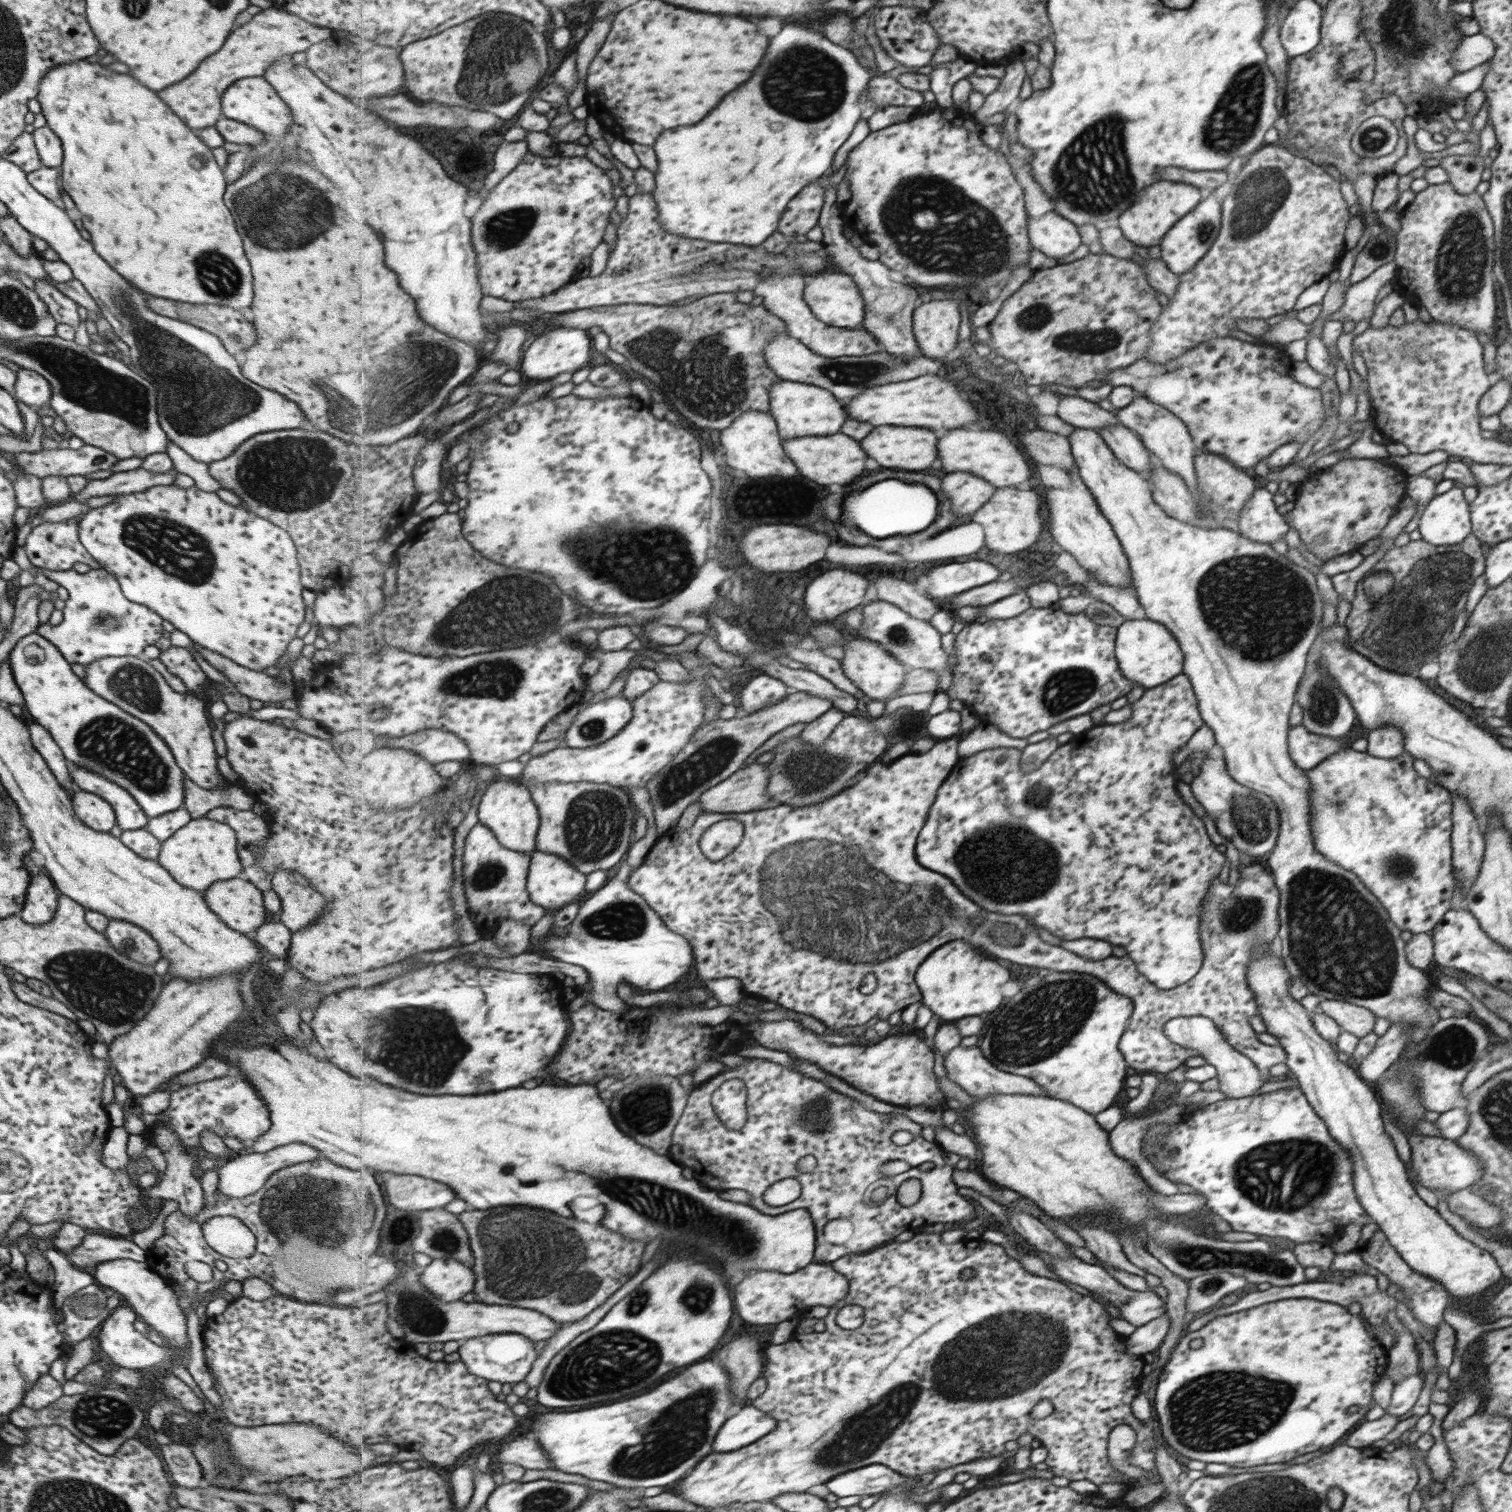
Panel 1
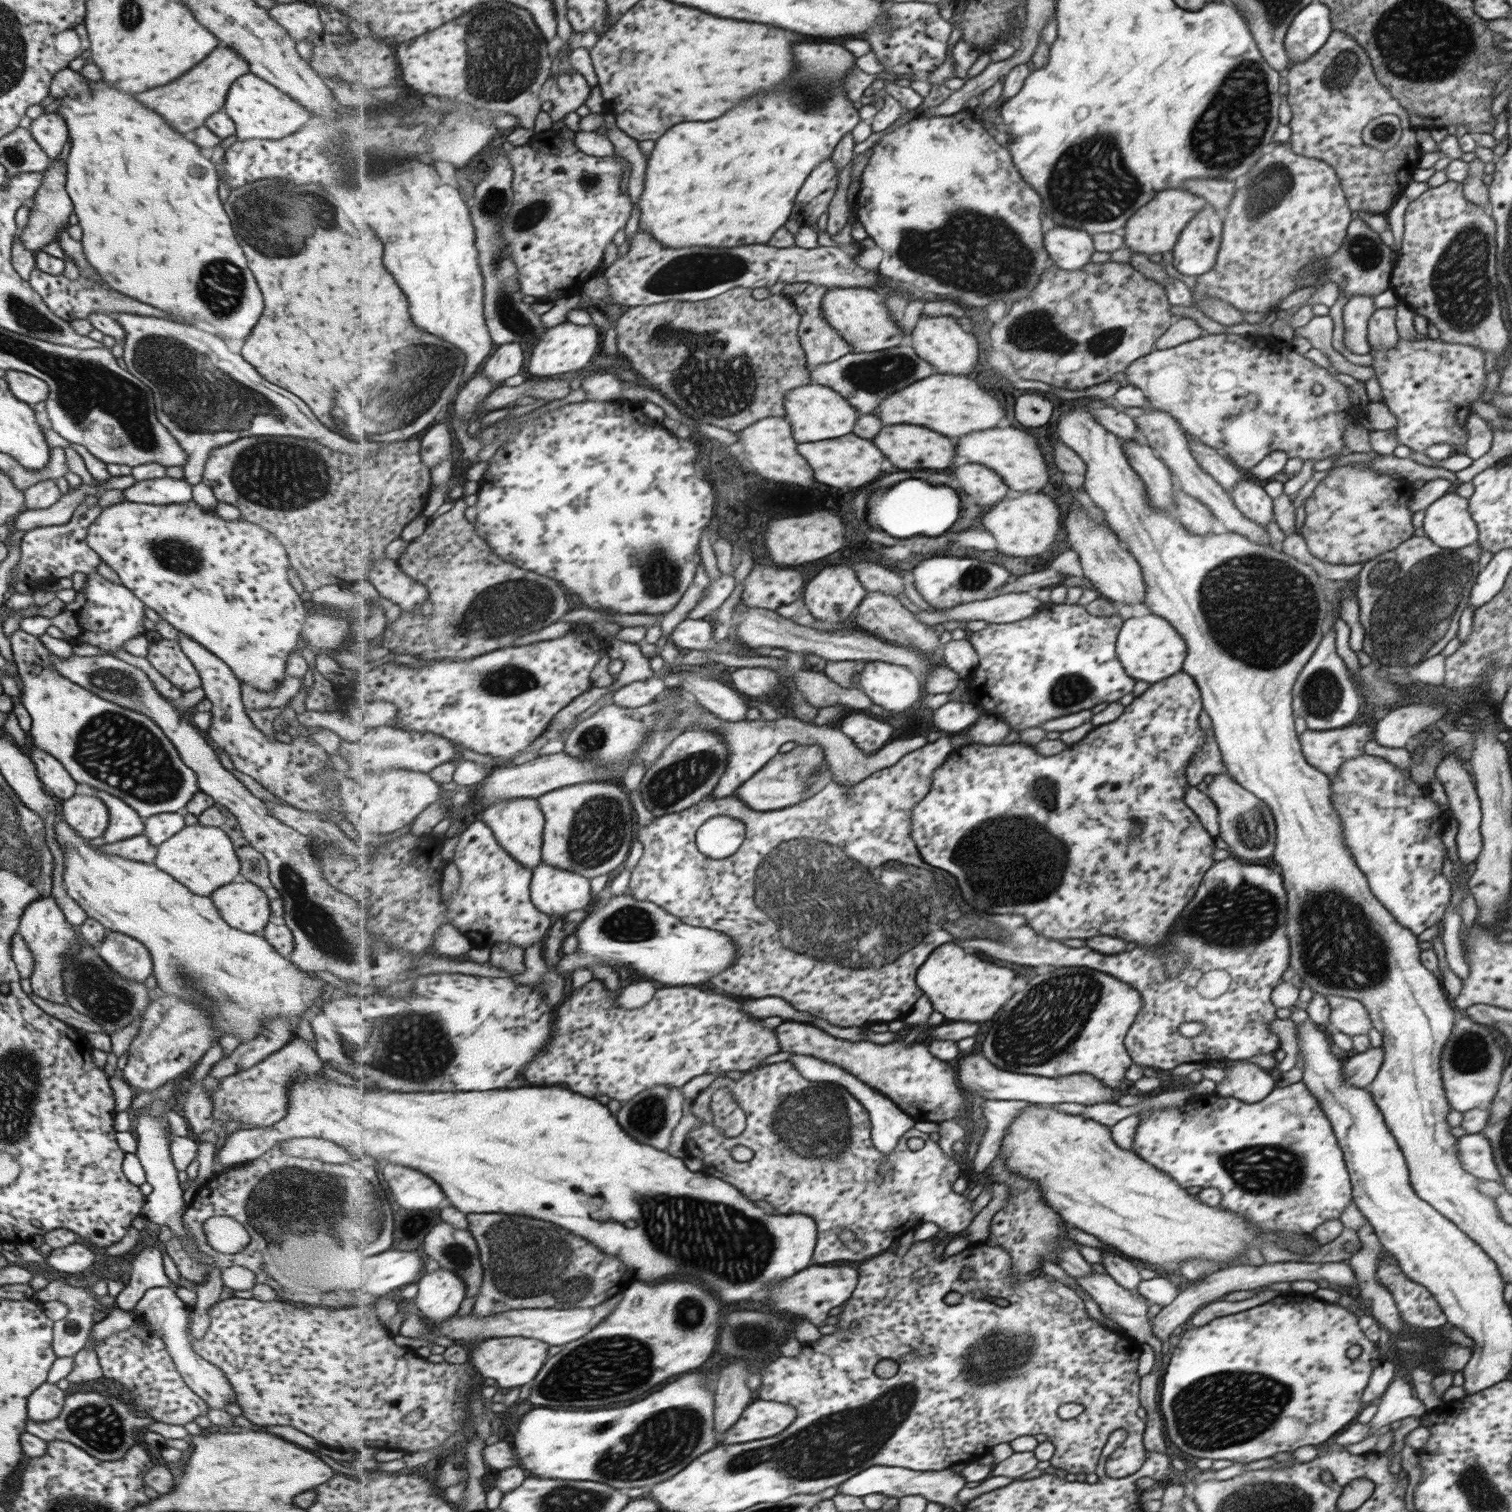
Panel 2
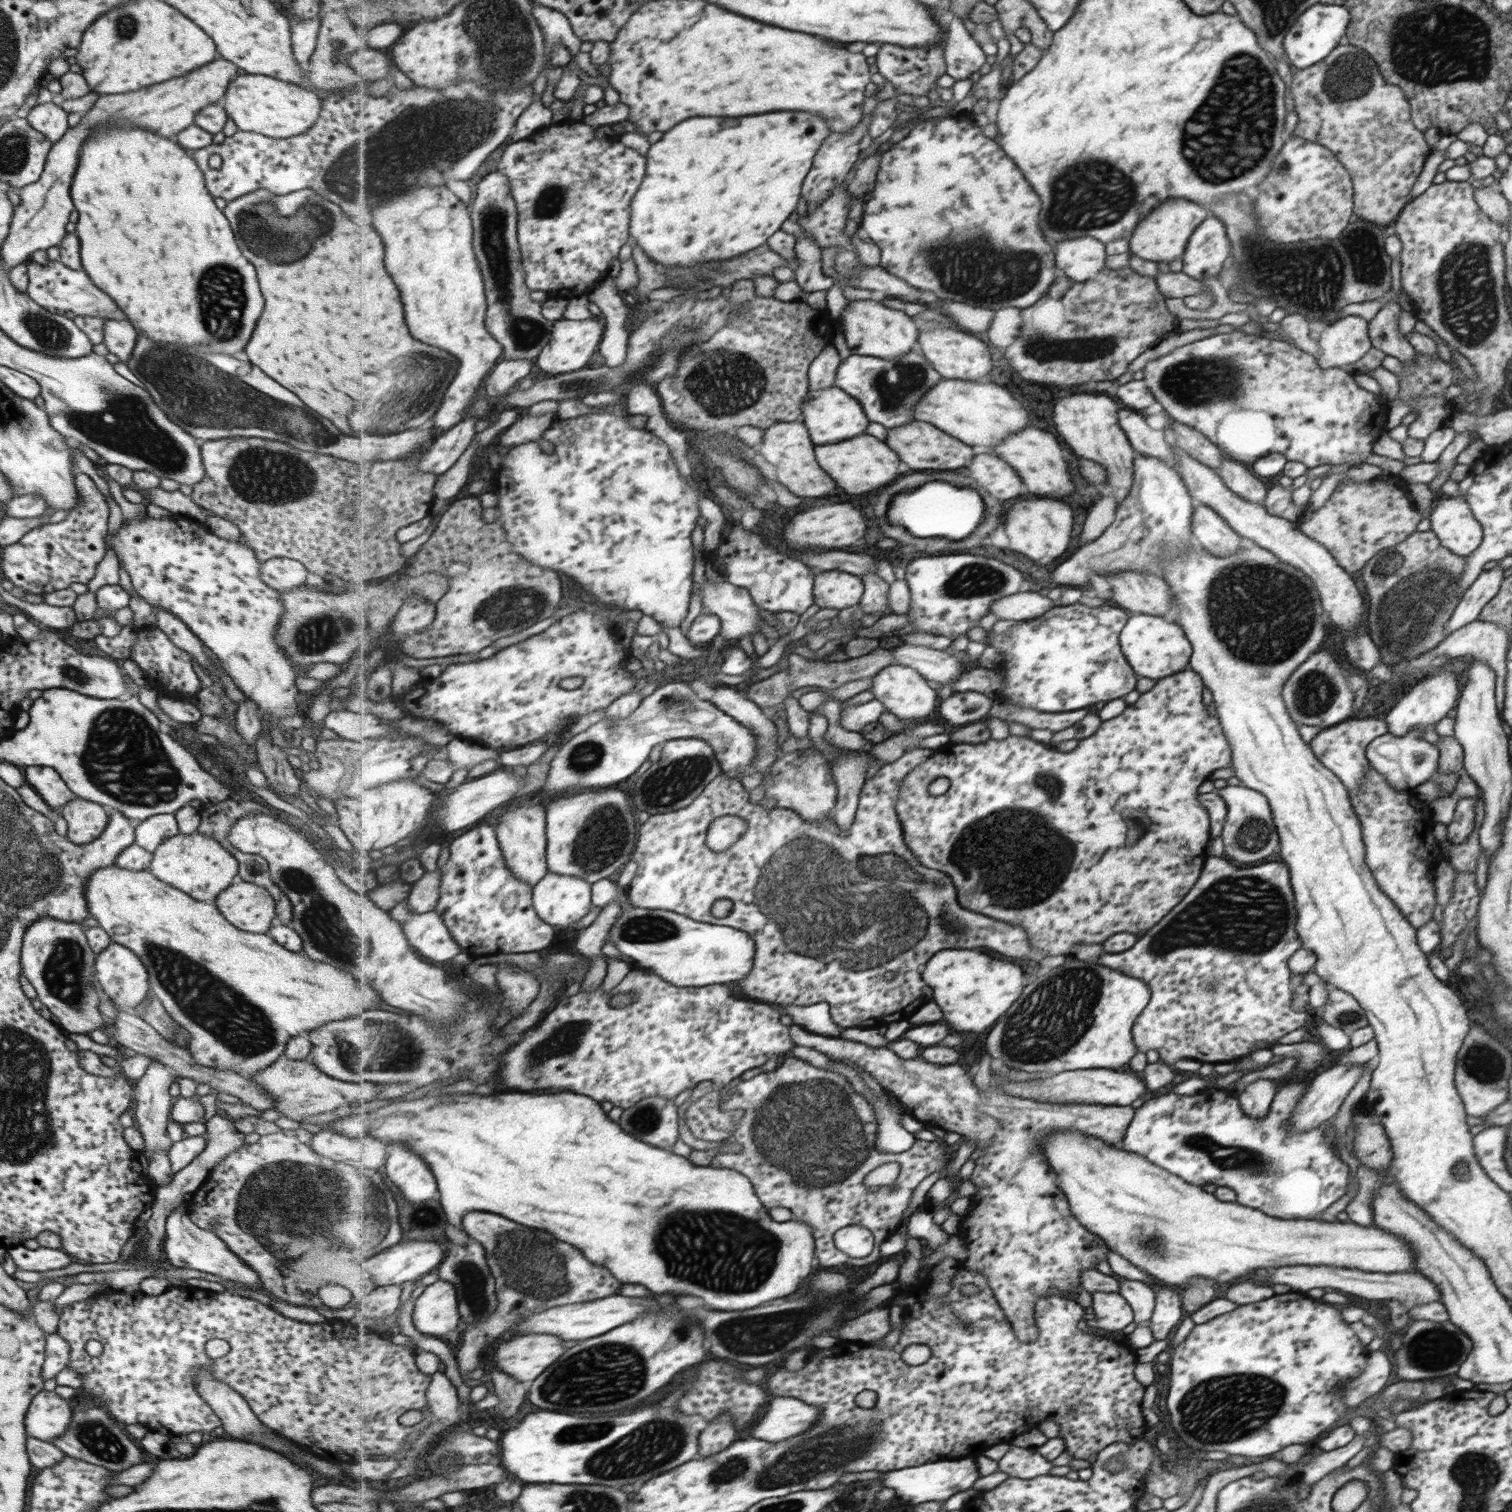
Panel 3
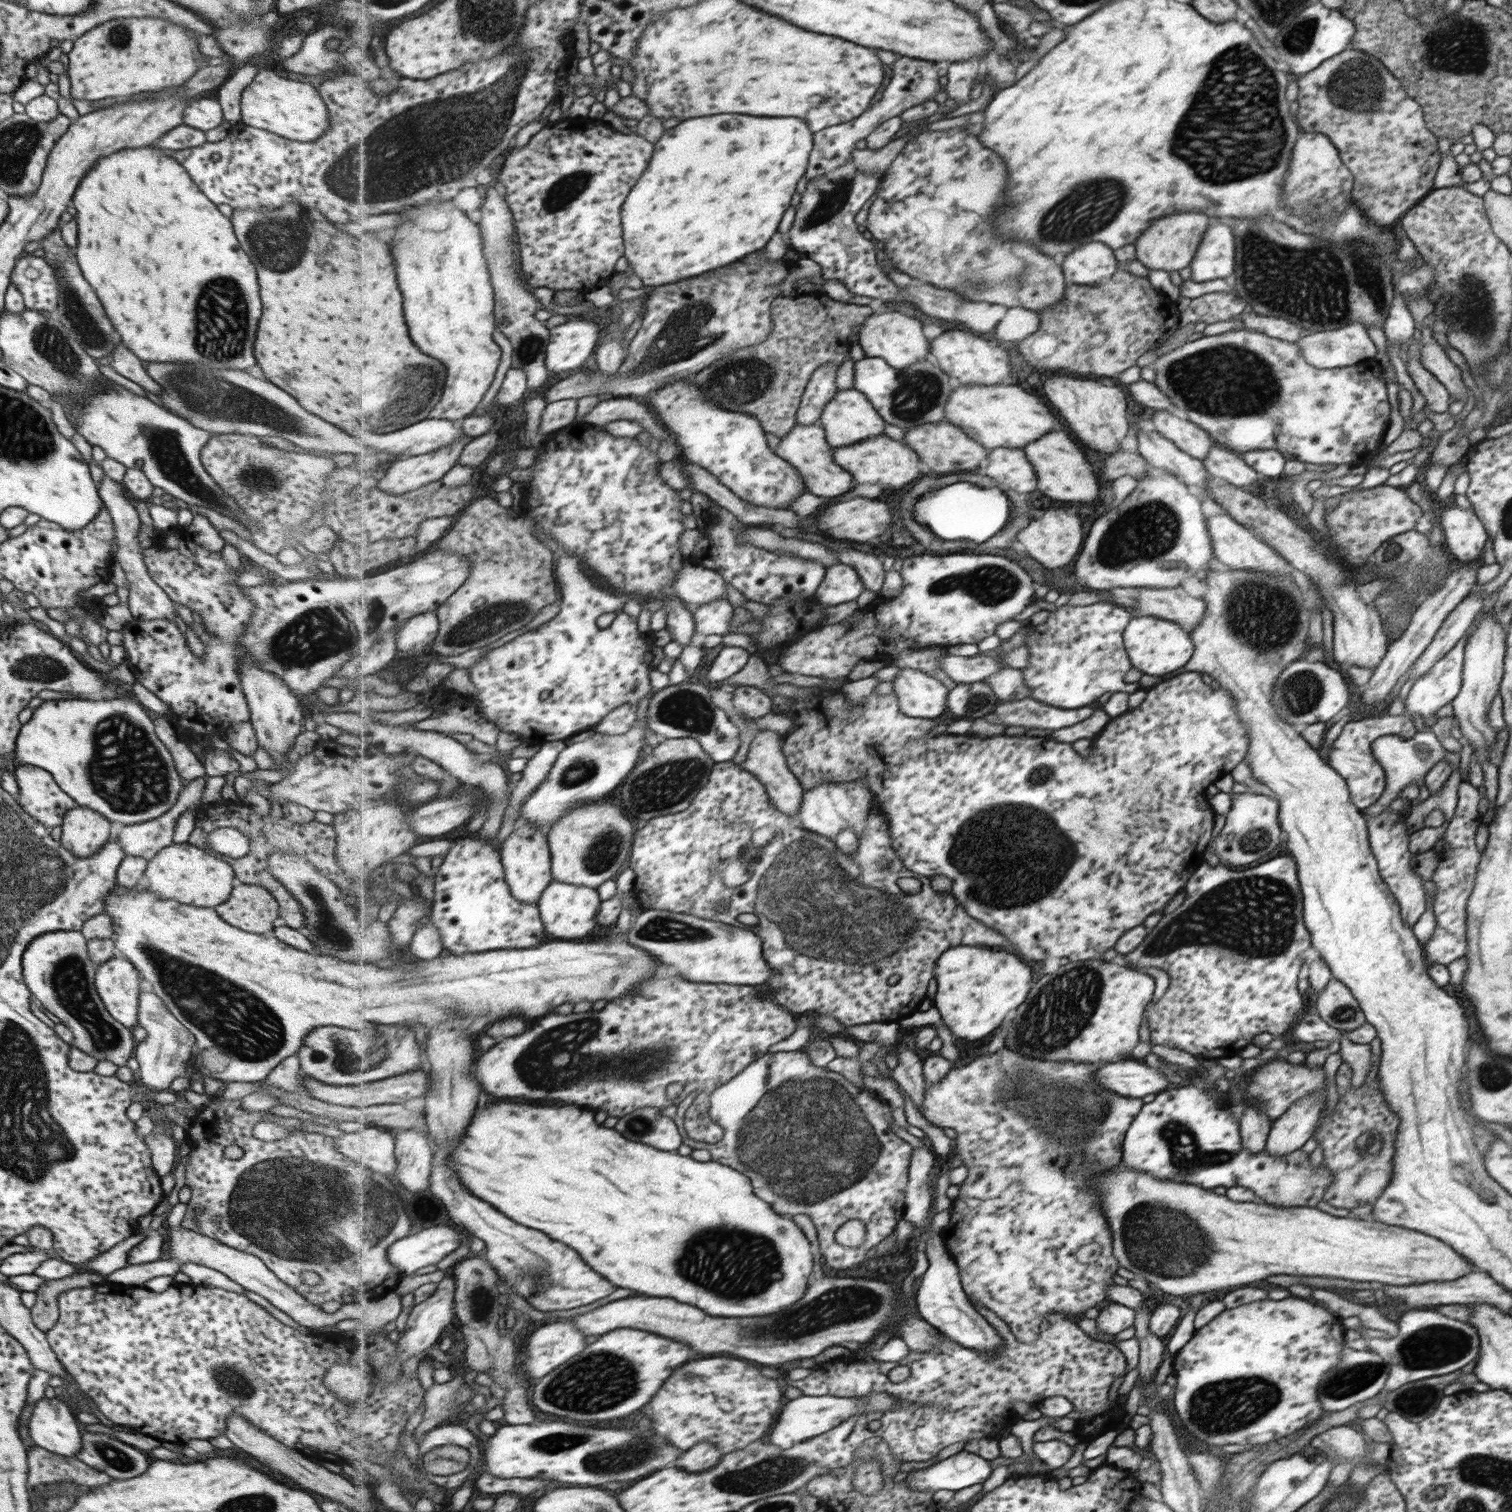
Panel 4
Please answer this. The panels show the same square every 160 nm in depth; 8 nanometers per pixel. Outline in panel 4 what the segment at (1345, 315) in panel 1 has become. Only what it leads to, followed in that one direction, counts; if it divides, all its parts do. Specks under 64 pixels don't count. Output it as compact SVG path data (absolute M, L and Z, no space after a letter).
M1352 322L1335 330L1303 334L1295 342L1305 362L1318 369L1351 366L1375 356L1364 324Z

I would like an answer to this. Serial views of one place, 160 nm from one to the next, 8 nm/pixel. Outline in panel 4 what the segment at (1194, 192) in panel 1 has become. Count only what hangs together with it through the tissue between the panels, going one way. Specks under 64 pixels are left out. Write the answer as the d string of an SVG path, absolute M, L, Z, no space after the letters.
M1181 212L1181 214L1157 218L1157 222L1153 222L1153 226L1149 226L1149 230L1145 230L1145 234L1137 237L1134 258L1147 269L1163 270L1167 273L1178 272L1181 268L1189 267L1208 224L1209 220L1205 214L1195 214L1195 212Z

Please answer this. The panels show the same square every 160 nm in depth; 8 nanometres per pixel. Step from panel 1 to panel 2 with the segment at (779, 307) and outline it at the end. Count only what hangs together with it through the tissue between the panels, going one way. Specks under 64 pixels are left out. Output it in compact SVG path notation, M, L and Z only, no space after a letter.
M810 284L802 293L789 296L783 288L782 294L789 298L794 307L801 313L799 338L805 349L808 364L812 367L823 363L830 363L854 352L854 346L822 315L822 300L825 298L829 286Z

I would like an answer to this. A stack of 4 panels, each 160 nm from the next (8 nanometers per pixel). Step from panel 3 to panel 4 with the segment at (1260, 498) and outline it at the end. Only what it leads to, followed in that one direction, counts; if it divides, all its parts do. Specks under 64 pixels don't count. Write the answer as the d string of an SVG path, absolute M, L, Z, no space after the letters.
M1214 446L1210 449L1202 465L1210 478L1217 477L1226 480L1239 489L1245 489L1257 481L1258 474L1244 459L1223 448Z

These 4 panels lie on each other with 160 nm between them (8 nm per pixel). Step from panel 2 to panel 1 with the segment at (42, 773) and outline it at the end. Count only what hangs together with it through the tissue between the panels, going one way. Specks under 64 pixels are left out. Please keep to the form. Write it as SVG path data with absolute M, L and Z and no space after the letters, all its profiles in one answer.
M35 722L28 725L28 731L33 748L35 748L37 754L43 758L43 762L49 767L51 774L57 779L57 782L69 792L69 794L79 791L80 788L71 780L68 763L65 758L63 758L61 749L51 738L49 731Z

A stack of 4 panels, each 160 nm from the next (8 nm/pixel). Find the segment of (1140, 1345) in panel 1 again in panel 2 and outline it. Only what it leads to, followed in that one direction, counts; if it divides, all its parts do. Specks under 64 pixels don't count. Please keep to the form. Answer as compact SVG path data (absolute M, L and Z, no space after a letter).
M1275 1262L1275 1264L1263 1264L1263 1266L1235 1266L1235 1268L1225 1268L1219 1272L1213 1272L1198 1281L1189 1281L1188 1286L1184 1286L1179 1290L1177 1296L1167 1306L1161 1307L1159 1312L1152 1318L1151 1334L1163 1340L1175 1330L1179 1324L1183 1324L1188 1318L1203 1305L1221 1298L1227 1292L1235 1292L1235 1290L1249 1290L1249 1288L1259 1288L1265 1284L1273 1284L1273 1282L1291 1282L1291 1280L1317 1280L1323 1278L1331 1284L1337 1286L1345 1286L1345 1288L1357 1288L1355 1284L1355 1276L1351 1272L1348 1264L1341 1262L1325 1262L1325 1264L1303 1264L1303 1262Z

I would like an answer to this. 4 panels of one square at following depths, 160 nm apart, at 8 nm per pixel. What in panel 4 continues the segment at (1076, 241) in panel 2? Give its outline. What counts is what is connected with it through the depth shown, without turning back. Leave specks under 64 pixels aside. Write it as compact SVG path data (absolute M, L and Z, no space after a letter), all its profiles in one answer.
M1089 242L1077 250L1071 250L1063 258L1061 267L1065 282L1086 288L1107 281L1118 270L1117 264L1113 251L1108 246L1101 242Z

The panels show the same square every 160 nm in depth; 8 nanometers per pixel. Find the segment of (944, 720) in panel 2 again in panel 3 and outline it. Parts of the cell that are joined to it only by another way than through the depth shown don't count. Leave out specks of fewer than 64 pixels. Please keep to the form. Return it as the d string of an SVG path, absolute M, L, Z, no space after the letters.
M958 692L939 705L939 714L953 726L965 726L977 720L986 720L994 699L982 692Z

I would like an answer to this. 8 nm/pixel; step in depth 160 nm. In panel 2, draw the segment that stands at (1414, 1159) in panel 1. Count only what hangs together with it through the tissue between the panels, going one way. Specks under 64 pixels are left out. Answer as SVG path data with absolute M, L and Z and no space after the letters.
M1479 1133L1456 1138L1456 1153L1463 1169L1475 1178L1501 1183L1490 1148L1490 1142Z

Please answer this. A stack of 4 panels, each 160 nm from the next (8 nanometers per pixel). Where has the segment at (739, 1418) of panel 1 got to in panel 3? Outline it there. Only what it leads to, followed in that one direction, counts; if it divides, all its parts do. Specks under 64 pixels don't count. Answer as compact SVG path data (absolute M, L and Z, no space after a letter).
M775 1398L771 1408L765 1406L765 1414L751 1428L751 1437L766 1442L783 1442L793 1436L812 1429L822 1410L818 1406L805 1404L797 1398Z

